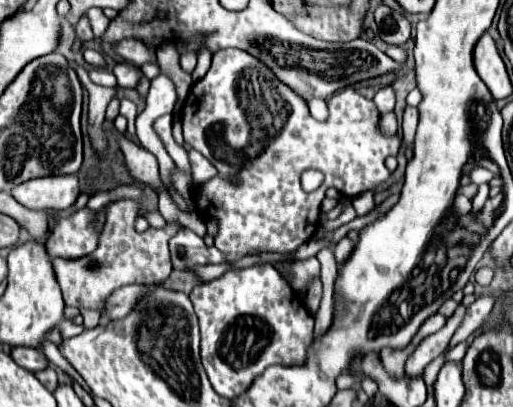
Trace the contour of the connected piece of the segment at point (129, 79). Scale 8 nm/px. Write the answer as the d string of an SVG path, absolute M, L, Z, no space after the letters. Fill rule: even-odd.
M116 64L114 66L114 76L118 78L120 88L134 88L140 80L138 70L134 70L132 66L126 66L126 64Z

